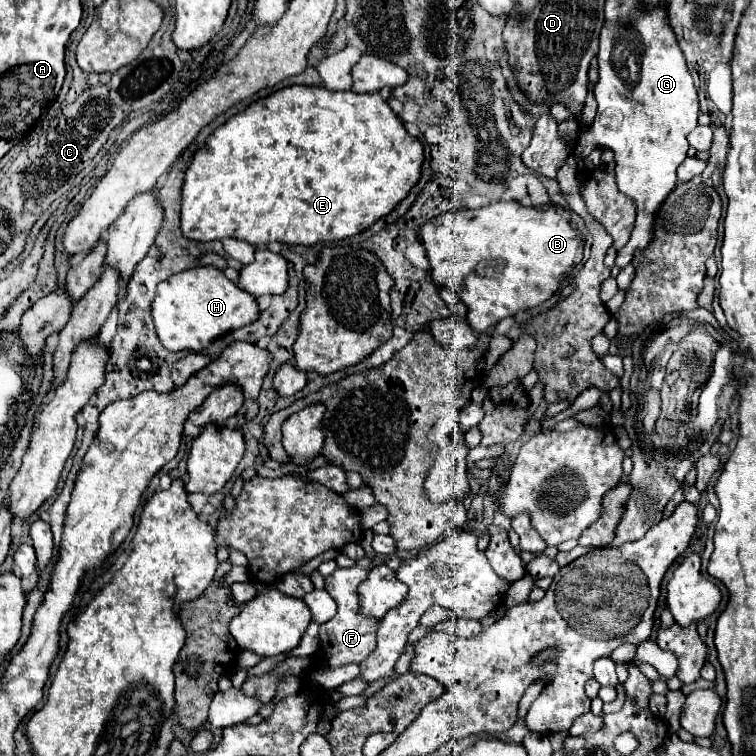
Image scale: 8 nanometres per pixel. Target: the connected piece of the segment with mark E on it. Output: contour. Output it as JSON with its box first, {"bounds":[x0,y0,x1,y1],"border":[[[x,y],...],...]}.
{"bounds":[181,55,423,245],"border":[[[363,55],[351,73],[353,73],[353,91],[357,91],[357,93],[353,93],[353,91],[329,91],[325,87],[289,85],[289,87],[283,87],[283,89],[251,103],[243,113],[231,117],[225,125],[217,127],[205,139],[203,147],[195,153],[195,157],[185,173],[185,183],[181,189],[181,233],[183,233],[183,237],[195,239],[195,241],[213,241],[213,239],[235,237],[235,239],[243,239],[251,245],[267,245],[271,241],[289,243],[289,245],[315,245],[317,241],[339,241],[339,239],[351,237],[355,233],[361,233],[367,227],[371,227],[377,219],[391,213],[395,209],[395,205],[401,199],[405,199],[409,189],[421,177],[423,145],[417,137],[407,133],[401,119],[391,111],[391,107],[381,99],[381,95],[373,93],[373,91],[379,91],[385,85],[389,85],[389,87],[403,85],[407,81],[407,73],[399,65],[385,61],[377,55]]]}

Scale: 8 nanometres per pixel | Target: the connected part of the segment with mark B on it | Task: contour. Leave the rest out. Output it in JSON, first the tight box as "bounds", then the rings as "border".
{"bounds":[417,201,583,333],"border":[[[499,201],[481,209],[447,211],[427,221],[417,237],[425,245],[431,277],[461,297],[467,305],[467,321],[475,333],[483,333],[501,319],[547,301],[559,289],[563,277],[583,259],[583,239],[551,203],[543,207],[523,207],[517,201]]]}

